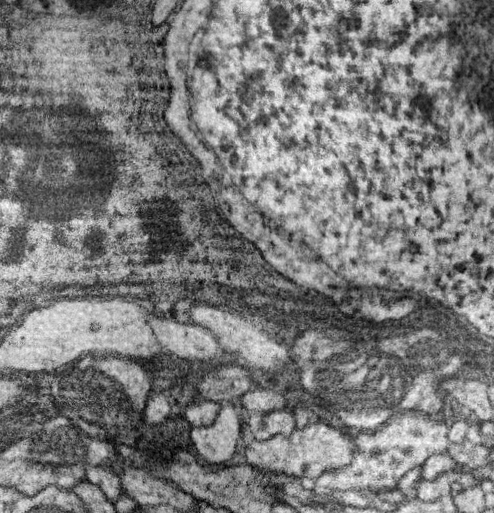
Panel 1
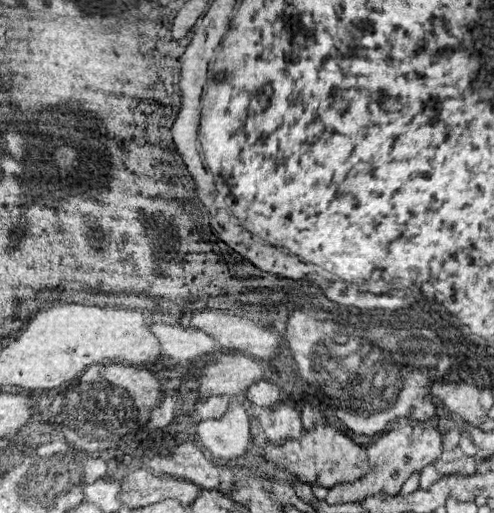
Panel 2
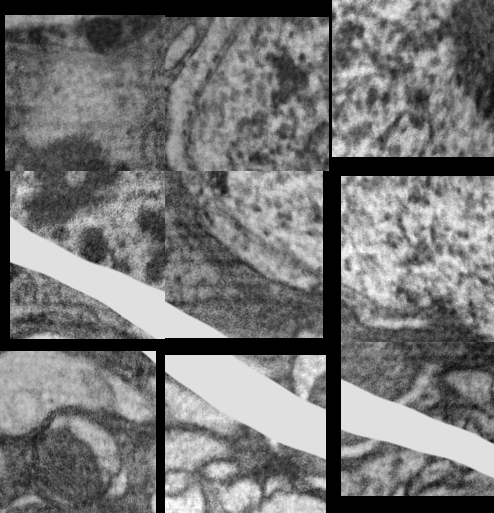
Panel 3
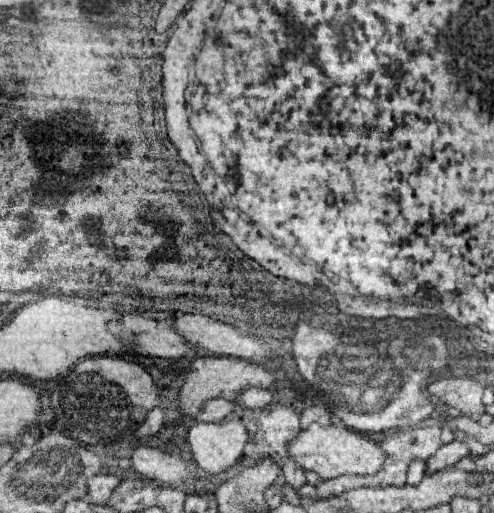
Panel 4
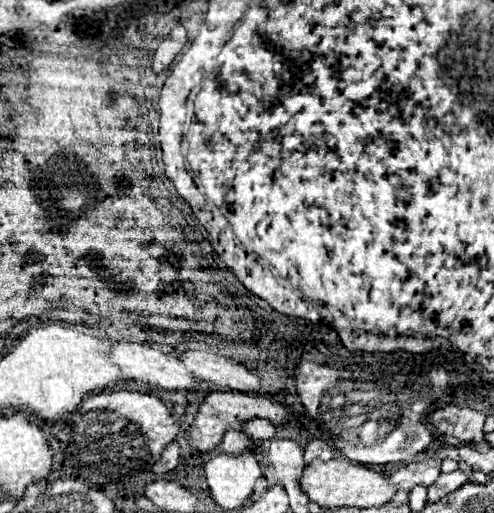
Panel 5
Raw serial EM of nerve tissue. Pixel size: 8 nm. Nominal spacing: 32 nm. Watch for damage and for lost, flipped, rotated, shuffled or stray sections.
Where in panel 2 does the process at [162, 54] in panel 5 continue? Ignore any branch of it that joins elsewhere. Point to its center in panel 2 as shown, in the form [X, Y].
[192, 12]

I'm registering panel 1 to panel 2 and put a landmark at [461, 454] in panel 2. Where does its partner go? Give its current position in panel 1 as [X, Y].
[468, 445]

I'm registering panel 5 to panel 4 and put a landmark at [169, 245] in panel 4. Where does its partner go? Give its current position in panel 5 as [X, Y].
[175, 278]

